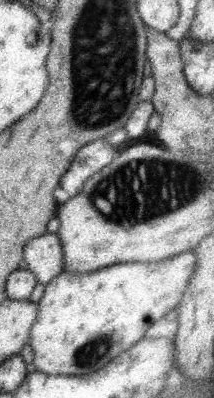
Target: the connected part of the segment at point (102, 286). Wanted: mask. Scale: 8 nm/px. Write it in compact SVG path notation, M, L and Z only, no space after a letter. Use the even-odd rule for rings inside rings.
M187 251L154 263L115 263L88 273L75 274L63 270L46 288L37 303L39 314L30 331L30 343L34 353L34 371L48 375L88 375L102 369L112 359L128 351L143 339L152 324L160 320L172 307L179 305L181 297L193 277L198 254Z

